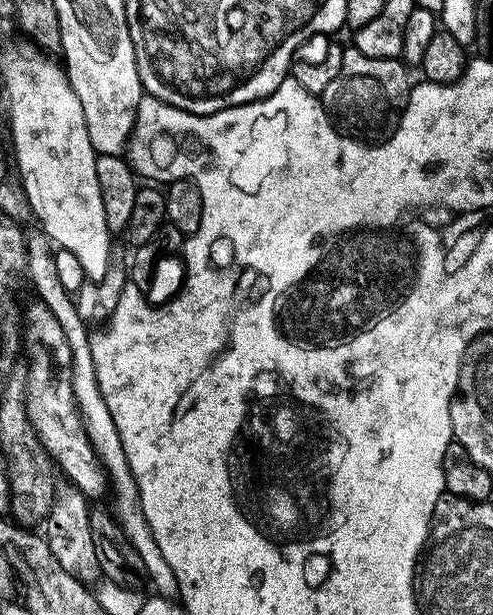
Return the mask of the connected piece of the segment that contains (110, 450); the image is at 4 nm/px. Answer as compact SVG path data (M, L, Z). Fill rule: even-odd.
M31 237L28 242L30 252L28 278L31 284L33 282L35 292L38 293L36 294L37 301L43 302L52 312L52 316L60 320L60 328L64 328L64 336L68 336L68 344L72 348L73 394L76 396L78 410L81 412L85 431L88 432L89 442L101 460L102 466L105 467L107 477L111 482L112 498L114 494L113 513L120 522L122 531L128 536L129 542L144 561L147 579L151 584L153 582L156 588L155 593L159 597L173 597L178 592L175 573L161 555L159 545L156 544L155 537L151 534L151 528L148 526L139 500L138 485L135 477L132 476L131 469L128 468L127 457L124 456L123 444L120 443L119 433L116 432L115 421L112 420L108 406L104 402L103 393L100 392L99 382L96 380L95 361L92 360L92 348L90 347L91 331L88 329L88 324L80 318L72 294L66 291L57 279L51 243L45 237L37 237Z

